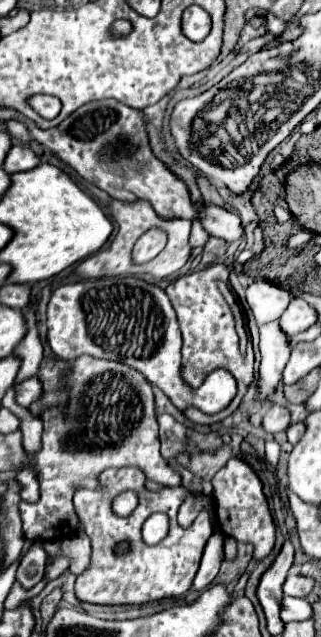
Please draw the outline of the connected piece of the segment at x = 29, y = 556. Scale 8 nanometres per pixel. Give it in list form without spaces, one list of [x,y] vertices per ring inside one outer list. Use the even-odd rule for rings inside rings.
[[[32,545],[28,553],[22,557],[18,571],[16,571],[16,579],[20,581],[24,589],[32,589],[36,583],[42,581],[44,561],[46,561],[46,555],[42,551],[42,545]]]

